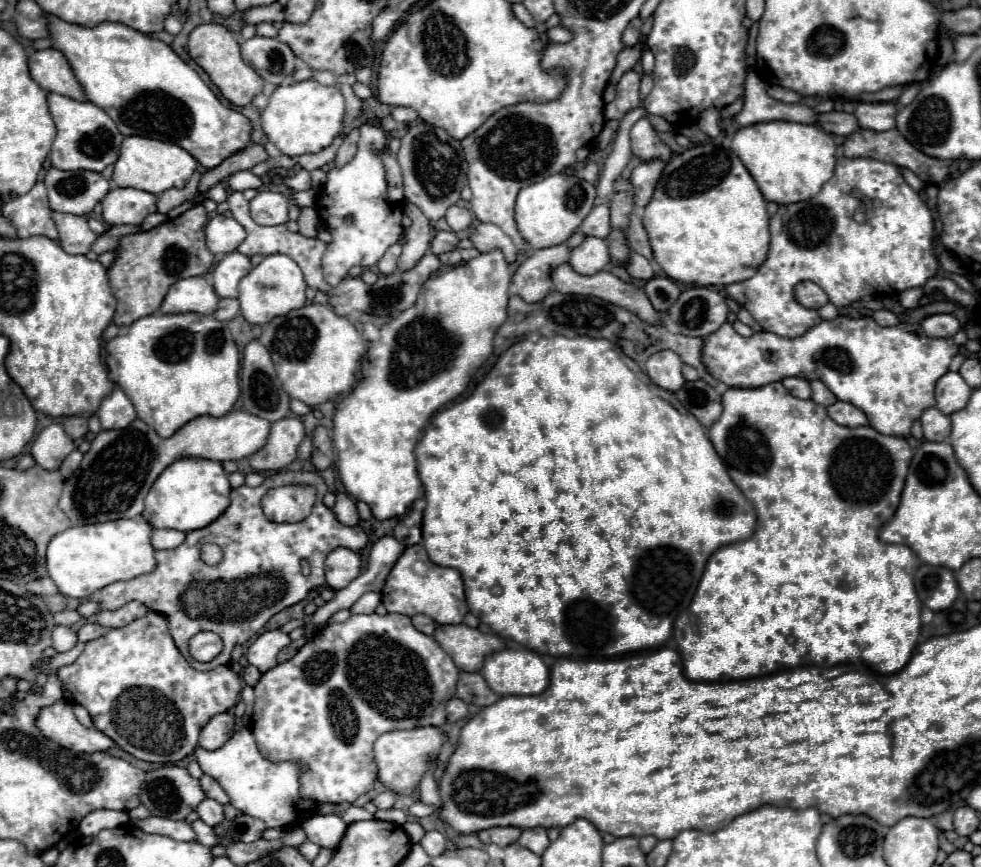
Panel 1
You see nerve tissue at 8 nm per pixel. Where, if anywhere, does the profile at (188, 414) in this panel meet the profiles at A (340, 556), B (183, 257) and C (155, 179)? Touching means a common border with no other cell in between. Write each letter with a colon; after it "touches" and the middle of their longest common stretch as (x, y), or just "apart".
A: apart
B: touches (141, 317)
C: apart

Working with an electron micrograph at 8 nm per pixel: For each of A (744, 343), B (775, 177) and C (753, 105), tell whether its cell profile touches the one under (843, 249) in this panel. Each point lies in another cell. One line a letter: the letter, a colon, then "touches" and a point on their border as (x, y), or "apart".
A: touches (791, 337)
B: touches (819, 189)
C: apart

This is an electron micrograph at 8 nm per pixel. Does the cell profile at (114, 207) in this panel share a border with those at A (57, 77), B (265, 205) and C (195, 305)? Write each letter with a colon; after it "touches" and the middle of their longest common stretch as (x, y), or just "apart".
A: apart
B: apart
C: apart

